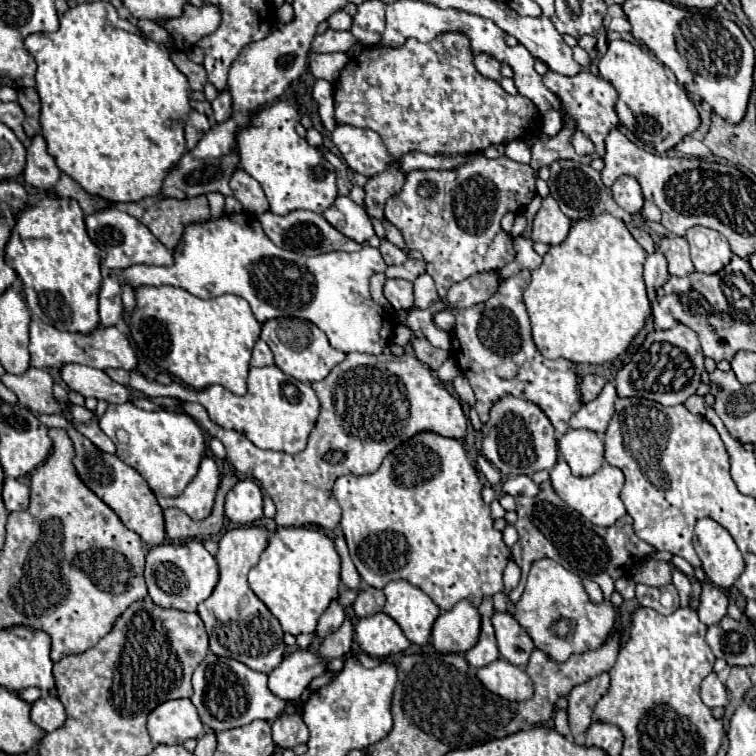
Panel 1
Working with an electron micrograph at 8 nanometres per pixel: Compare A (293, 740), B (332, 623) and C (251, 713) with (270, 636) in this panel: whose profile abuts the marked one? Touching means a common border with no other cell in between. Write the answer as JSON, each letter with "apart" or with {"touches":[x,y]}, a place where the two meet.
{"A":"apart","B":"apart","C":{"touches":[239,661]}}

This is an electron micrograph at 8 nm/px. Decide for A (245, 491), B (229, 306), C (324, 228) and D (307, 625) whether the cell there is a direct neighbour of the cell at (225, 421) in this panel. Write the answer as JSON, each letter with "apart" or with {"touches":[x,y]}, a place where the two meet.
{"A":"apart","B":{"touches":[229,389]},"C":"apart","D":"apart"}

